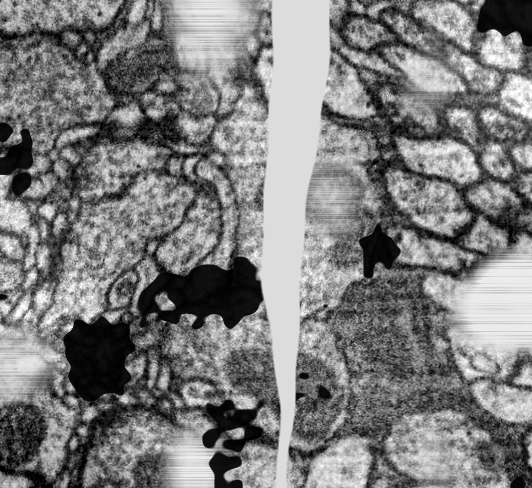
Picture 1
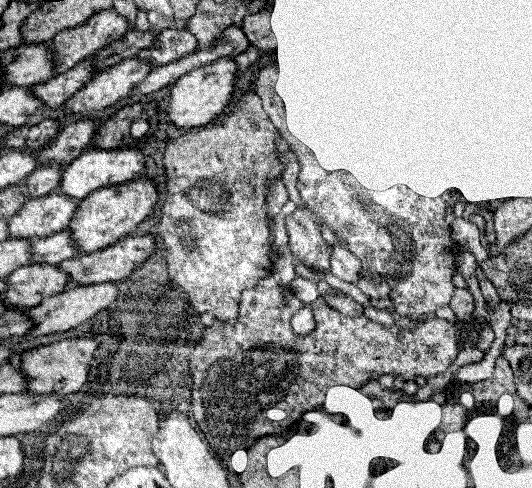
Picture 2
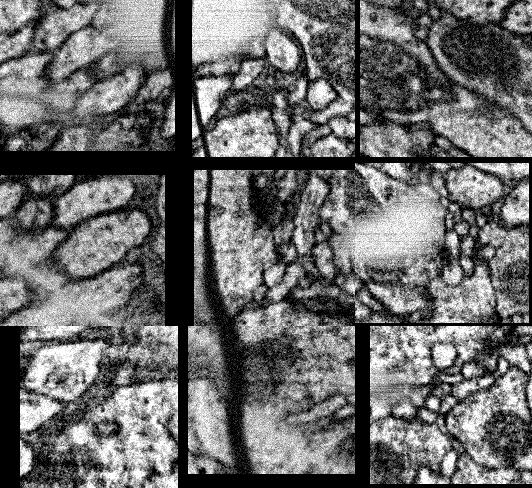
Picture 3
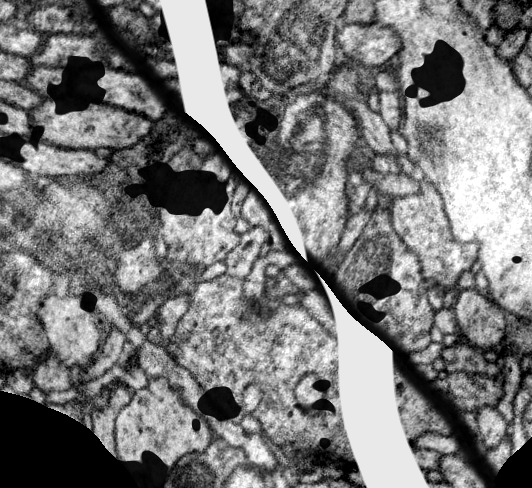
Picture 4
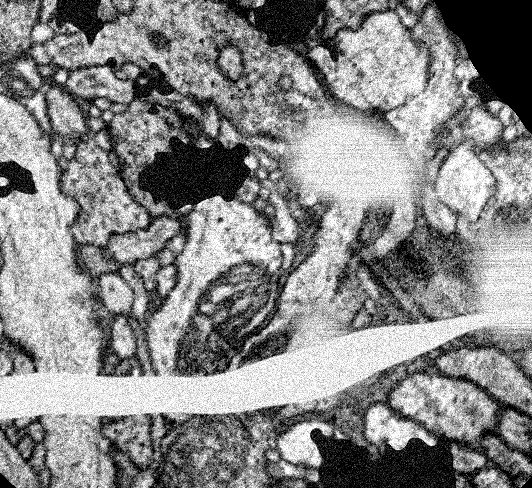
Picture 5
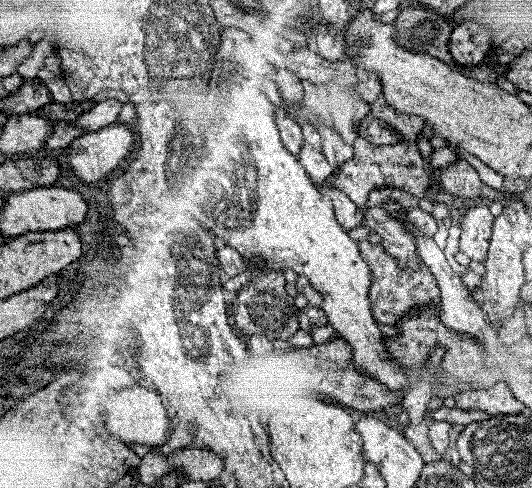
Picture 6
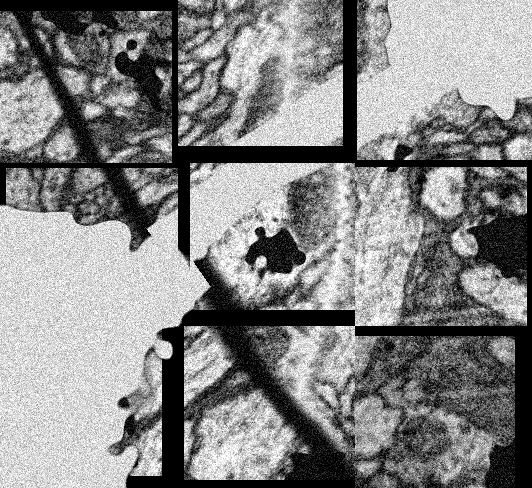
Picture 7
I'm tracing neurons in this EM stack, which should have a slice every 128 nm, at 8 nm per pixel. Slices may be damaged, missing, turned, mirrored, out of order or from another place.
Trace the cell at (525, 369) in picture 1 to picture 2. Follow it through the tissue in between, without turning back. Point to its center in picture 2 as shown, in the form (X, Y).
(5, 379)

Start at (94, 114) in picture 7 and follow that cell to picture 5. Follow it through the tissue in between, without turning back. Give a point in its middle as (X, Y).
(95, 182)

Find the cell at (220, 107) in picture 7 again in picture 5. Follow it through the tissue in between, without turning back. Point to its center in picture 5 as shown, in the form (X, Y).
(167, 281)

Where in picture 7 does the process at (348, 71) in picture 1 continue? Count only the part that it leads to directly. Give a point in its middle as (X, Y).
(444, 187)

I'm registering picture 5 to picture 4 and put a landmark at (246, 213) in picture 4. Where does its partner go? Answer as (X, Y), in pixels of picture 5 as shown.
(273, 256)

